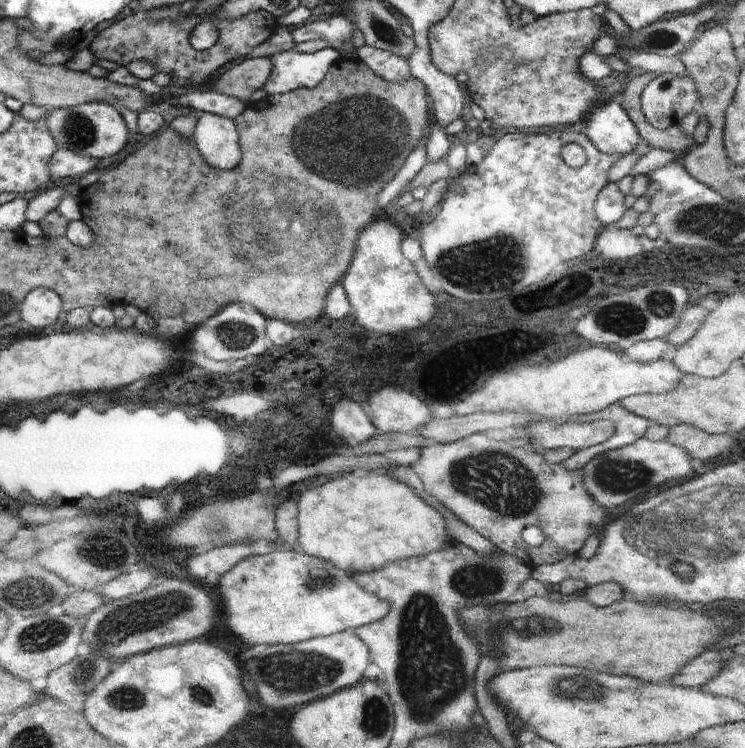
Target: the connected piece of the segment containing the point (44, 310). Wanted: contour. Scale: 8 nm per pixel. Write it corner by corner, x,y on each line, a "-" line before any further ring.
40,287
33,290
25,300
23,322
34,328
54,326
65,310
63,298
55,290

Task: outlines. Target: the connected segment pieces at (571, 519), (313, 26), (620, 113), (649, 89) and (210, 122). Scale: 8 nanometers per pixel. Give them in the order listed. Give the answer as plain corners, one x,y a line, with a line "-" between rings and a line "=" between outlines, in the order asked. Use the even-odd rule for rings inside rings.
472,433
453,443
432,442
421,447
419,460
410,467
422,480
428,495
434,496
458,520
490,540
497,549
524,560
531,569
578,555
591,535
598,532
601,535
606,528
606,509
583,488
581,480
585,473
581,470
570,471
564,464
546,462
543,452
536,452
523,440
493,440
484,433
-
528,526
537,526
544,533
544,542
540,547
530,547
524,542
522,531
=
338,13
328,20
316,20
308,24
300,24
292,30
294,42
325,40
330,47
341,55
356,50
352,44
352,32
356,29
352,19
347,14
=
614,98
594,109
584,134
602,154
618,157
629,154
641,144
636,126
=
662,73
656,75
640,93
641,109
646,120
656,129
669,129
674,122
681,121
699,102
696,85
688,74
674,75
=
203,113
197,119
192,139
211,167
228,170
241,162
240,131
234,119

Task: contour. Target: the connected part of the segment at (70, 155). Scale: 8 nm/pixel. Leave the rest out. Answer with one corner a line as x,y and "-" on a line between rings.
62,147
51,160
51,175
57,178
78,178
96,170
99,161

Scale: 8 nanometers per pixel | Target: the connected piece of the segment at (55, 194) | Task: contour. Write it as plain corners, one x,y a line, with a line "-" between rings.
79,183
68,184
65,186
50,186
39,194
30,197
30,206
28,207
28,221
34,221
40,224
41,220
51,212
59,210
61,202
67,196
78,197
82,194
83,187

